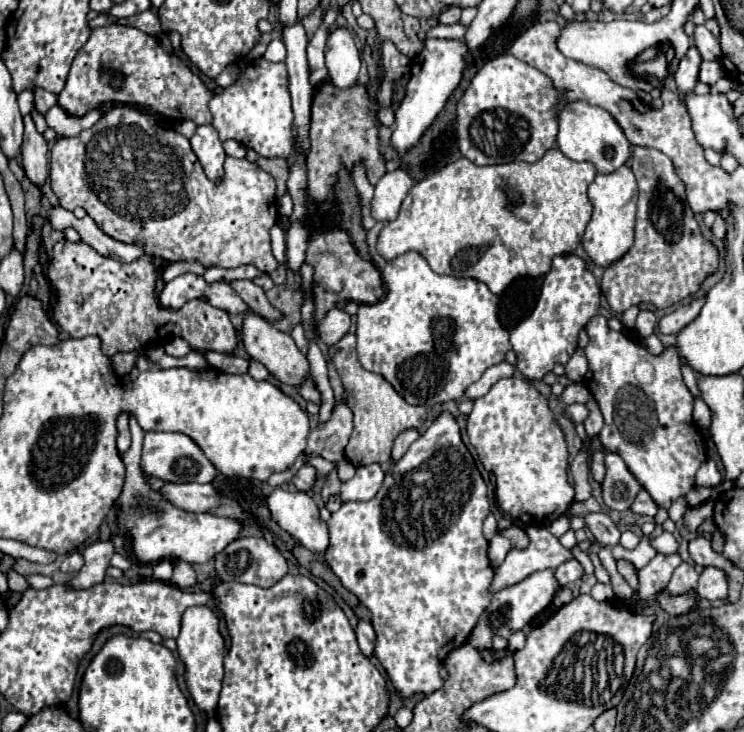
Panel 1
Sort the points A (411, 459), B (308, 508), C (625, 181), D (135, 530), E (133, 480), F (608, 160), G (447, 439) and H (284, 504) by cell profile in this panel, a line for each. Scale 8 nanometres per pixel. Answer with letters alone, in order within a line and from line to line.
A G
B H
C
D E
F

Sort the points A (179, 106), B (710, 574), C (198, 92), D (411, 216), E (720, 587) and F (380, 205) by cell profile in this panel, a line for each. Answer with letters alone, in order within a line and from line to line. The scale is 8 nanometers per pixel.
A C
B E
D
F

